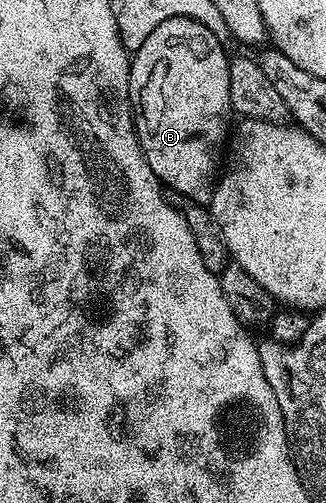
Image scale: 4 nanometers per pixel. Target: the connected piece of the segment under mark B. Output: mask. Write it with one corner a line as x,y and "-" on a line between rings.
171,17
167,21
159,21
151,33
139,45
139,49
132,52
131,62
129,65
129,103
133,107
133,128
137,130
137,140
143,149
143,157
147,157
147,165
151,165
151,173
155,173
157,180
164,185
170,192
178,191
181,195
186,195
193,203
212,204
213,188
219,178
219,164
223,159
223,148
231,135
231,108
229,105
229,61
230,56
225,55
226,44
217,38
207,25
203,25
194,19
187,17

